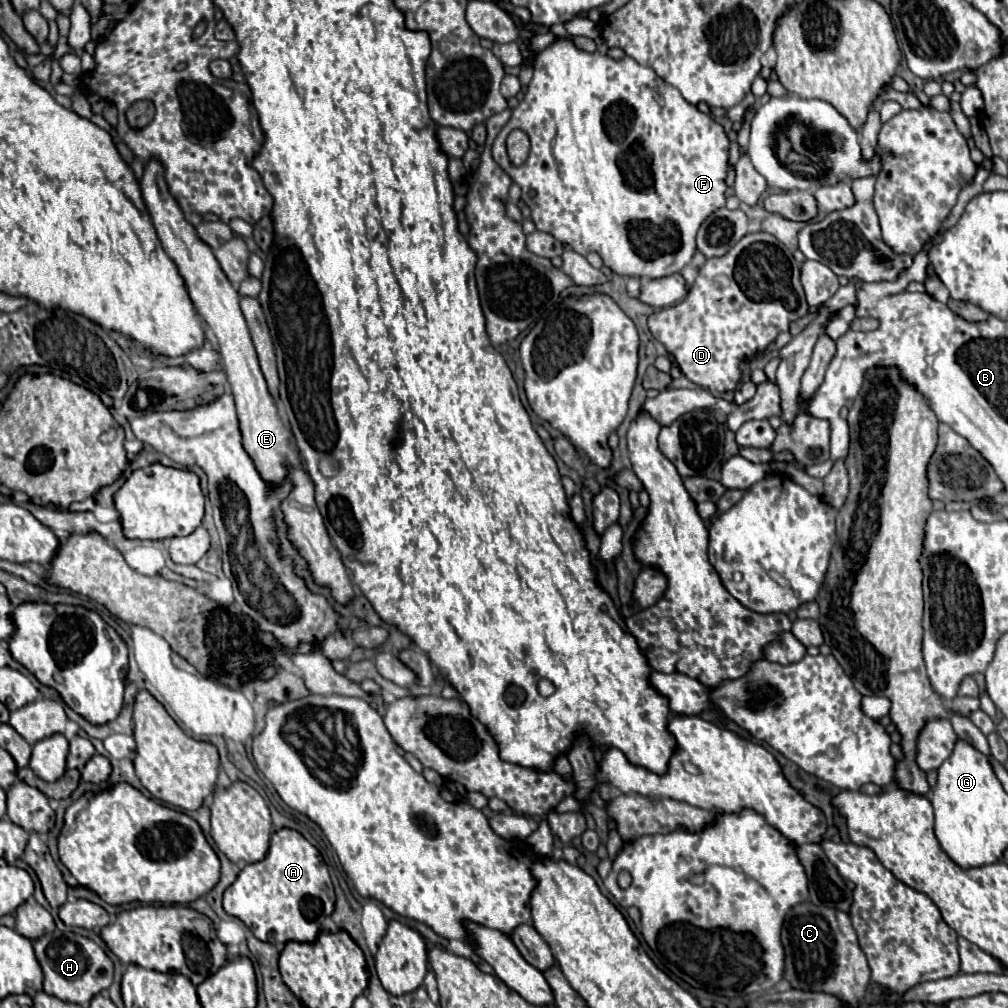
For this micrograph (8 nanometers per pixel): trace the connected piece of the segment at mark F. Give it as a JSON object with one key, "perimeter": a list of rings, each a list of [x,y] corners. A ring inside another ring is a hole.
{"perimeter":[[[558,38],[554,44],[544,48],[534,62],[534,76],[532,82],[528,84],[524,100],[512,110],[510,122],[500,130],[500,134],[494,140],[492,146],[492,156],[502,166],[504,172],[522,188],[522,200],[526,206],[532,210],[532,220],[540,232],[552,234],[556,240],[562,244],[570,246],[578,254],[586,256],[590,252],[598,252],[604,266],[614,270],[618,276],[638,276],[638,278],[662,278],[662,276],[672,276],[680,272],[686,264],[690,264],[694,252],[696,252],[696,232],[700,224],[718,208],[726,204],[726,172],[728,172],[728,148],[730,140],[724,132],[724,128],[708,114],[700,112],[696,106],[688,104],[680,90],[676,90],[672,84],[664,82],[656,72],[648,66],[638,64],[634,58],[624,56],[622,60],[612,60],[600,52],[584,52],[578,50],[570,40]],[[520,128],[528,134],[530,138],[530,154],[528,160],[522,166],[512,166],[506,154],[506,136],[514,130]],[[528,190],[536,190],[536,196],[530,198]]]}

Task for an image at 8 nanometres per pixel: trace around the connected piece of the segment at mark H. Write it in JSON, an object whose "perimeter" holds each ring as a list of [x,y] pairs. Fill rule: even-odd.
{"perimeter":[[[56,930],[52,934],[36,938],[32,944],[44,972],[44,992],[60,1000],[86,1006],[92,1000],[92,996],[96,996],[102,990],[108,990],[108,986],[112,984],[112,974],[114,974],[112,960],[90,938],[78,934],[64,934]]]}

